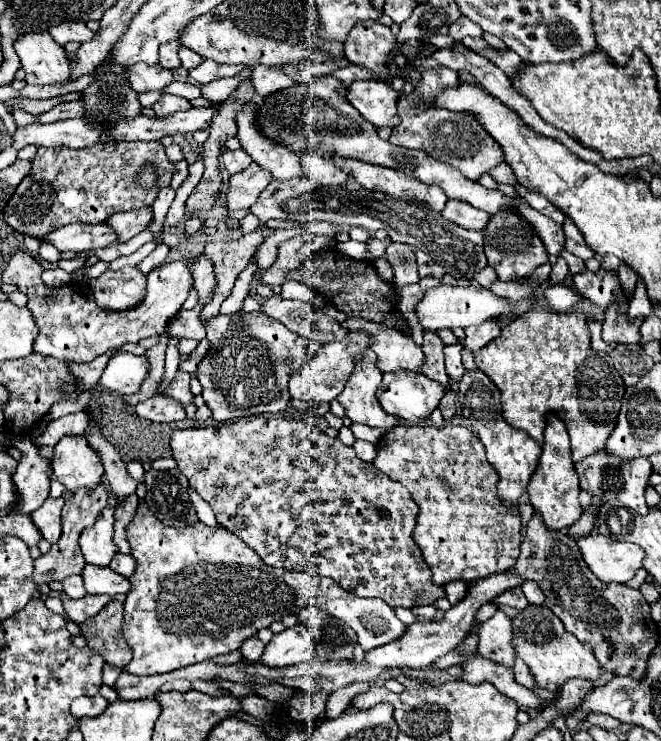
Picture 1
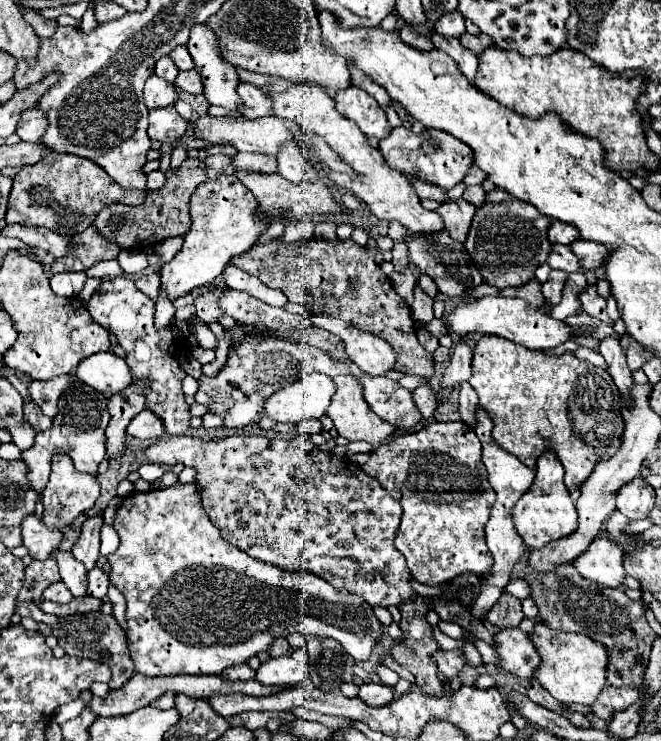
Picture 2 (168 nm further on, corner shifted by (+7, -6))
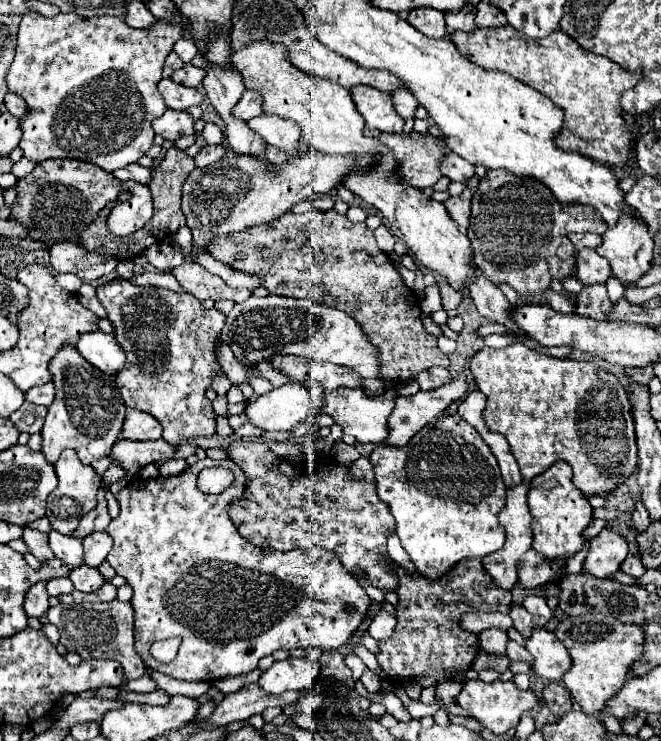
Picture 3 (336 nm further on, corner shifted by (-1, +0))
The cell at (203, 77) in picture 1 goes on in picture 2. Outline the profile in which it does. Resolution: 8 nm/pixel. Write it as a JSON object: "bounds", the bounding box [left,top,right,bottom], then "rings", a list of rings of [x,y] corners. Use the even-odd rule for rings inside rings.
{"bounds":[174,68,202,94],"rings":[[[196,68],[188,72],[180,72],[174,84],[190,94],[202,94],[202,74]]]}

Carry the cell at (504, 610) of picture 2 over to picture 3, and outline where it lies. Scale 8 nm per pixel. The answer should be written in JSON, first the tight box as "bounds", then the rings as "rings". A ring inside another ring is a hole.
{"bounds":[510,606,536,640],"rings":[[[512,606],[510,618],[514,620],[514,628],[528,640],[530,634],[532,634],[532,630],[536,628],[536,618],[530,616],[522,606]]]}

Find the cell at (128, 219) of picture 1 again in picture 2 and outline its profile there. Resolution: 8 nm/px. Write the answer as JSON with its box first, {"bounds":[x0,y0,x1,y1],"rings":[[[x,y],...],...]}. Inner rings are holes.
{"bounds":[50,226,122,274],"rings":[[[88,226],[82,234],[74,236],[74,242],[82,242],[82,246],[78,246],[78,250],[74,250],[74,254],[66,254],[66,258],[58,258],[50,266],[52,274],[88,270],[96,262],[116,258],[118,252],[122,250],[114,242],[114,238],[100,234],[100,230],[96,226]]]}

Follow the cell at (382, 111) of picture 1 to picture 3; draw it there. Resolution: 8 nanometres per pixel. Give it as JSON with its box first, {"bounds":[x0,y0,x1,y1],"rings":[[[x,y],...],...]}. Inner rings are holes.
{"bounds":[352,86,404,132],"rings":[[[354,86],[352,96],[358,112],[366,120],[366,128],[380,132],[402,132],[404,120],[394,110],[392,96],[388,92],[372,86]]]}

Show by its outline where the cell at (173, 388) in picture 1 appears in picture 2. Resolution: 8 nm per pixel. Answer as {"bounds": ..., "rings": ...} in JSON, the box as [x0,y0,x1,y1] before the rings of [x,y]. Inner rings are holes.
{"bounds":[86,276,190,434],"rings":[[[118,276],[102,282],[98,290],[92,294],[92,298],[86,302],[86,308],[92,320],[102,328],[110,330],[116,336],[118,344],[126,350],[126,362],[130,366],[132,378],[152,380],[150,392],[146,396],[146,408],[162,418],[168,434],[184,434],[190,428],[190,412],[182,392],[182,380],[186,372],[180,370],[178,364],[180,346],[176,344],[172,328],[154,328],[154,302],[136,288],[134,280]]]}

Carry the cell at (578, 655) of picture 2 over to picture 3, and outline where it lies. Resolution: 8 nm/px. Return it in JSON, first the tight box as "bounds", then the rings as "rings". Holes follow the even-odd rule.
{"bounds":[554,610,644,716],"rings":[[[596,610],[582,616],[564,618],[556,626],[554,634],[572,656],[572,668],[566,674],[566,678],[562,678],[562,682],[566,684],[568,692],[586,714],[598,716],[606,700],[614,696],[614,692],[618,692],[618,688],[622,688],[622,684],[628,680],[630,666],[642,658],[644,652],[642,628],[638,624],[624,624]]]}

